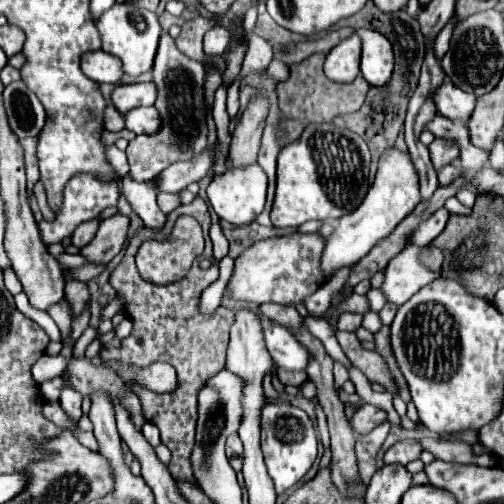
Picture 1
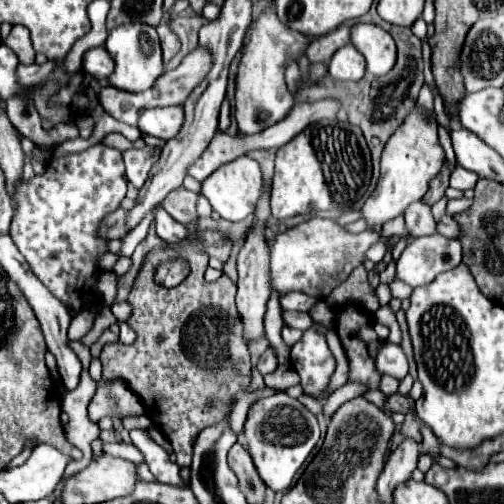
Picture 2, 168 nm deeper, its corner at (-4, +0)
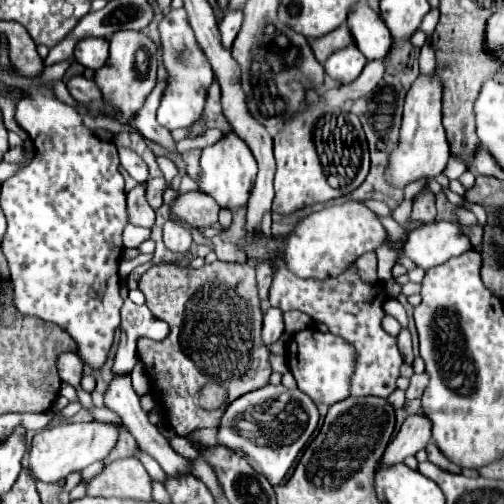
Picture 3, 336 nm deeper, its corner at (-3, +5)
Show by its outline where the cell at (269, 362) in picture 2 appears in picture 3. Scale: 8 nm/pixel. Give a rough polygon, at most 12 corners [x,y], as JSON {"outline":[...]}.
{"outline":[[282,310],[264,314],[262,338],[270,346],[284,332]]}

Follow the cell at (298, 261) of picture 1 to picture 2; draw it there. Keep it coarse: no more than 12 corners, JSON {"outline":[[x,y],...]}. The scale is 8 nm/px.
{"outline":[[313,217],[269,245],[271,291],[327,297],[379,233]]}

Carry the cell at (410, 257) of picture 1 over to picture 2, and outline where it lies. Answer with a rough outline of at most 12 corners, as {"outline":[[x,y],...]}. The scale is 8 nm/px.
{"outline":[[443,235],[407,243],[397,279],[431,283],[461,263],[461,243]]}

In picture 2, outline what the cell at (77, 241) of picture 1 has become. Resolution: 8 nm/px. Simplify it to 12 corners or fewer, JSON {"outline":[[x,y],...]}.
{"outline":[[125,211],[109,213],[99,225],[101,239],[127,235]]}

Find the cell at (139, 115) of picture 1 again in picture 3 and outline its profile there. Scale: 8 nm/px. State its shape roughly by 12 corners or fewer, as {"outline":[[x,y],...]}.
{"outline":[[184,8],[158,24],[174,86],[158,122],[188,128],[204,110],[214,72]]}

